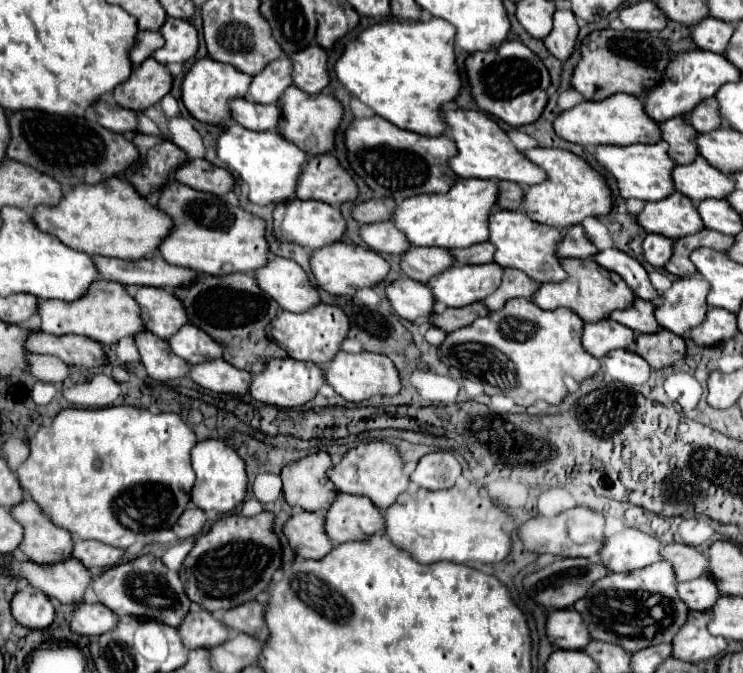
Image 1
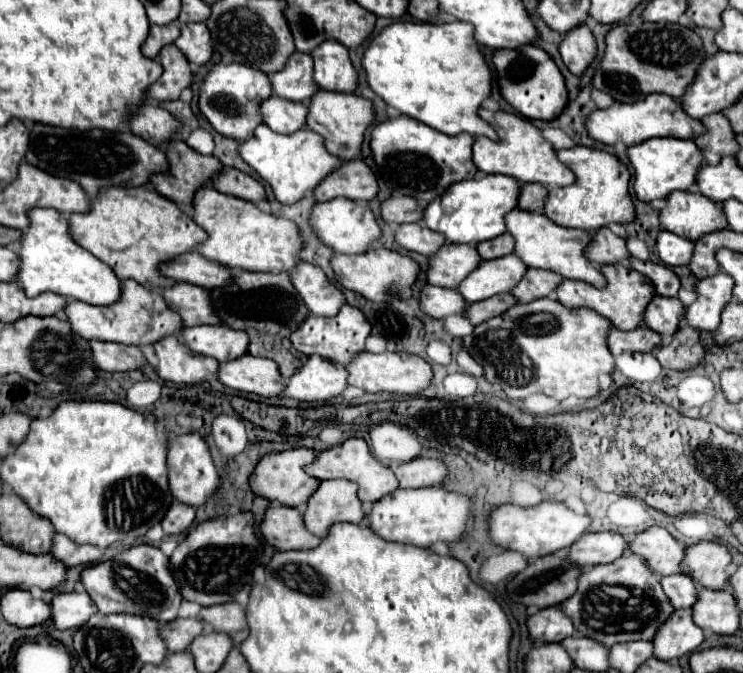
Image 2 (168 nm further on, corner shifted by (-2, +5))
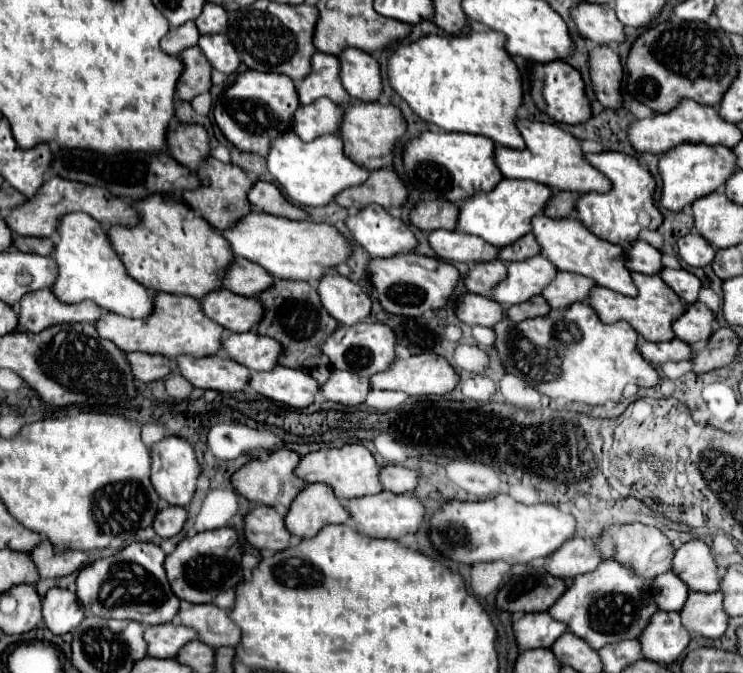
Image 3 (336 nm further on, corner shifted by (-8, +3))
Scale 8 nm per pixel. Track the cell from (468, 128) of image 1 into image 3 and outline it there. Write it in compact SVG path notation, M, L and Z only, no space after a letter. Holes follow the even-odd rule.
M521 119L521 135L527 143L527 149L523 151L509 147L495 149L495 163L507 179L531 179L559 191L577 191L577 193L589 193L589 191L607 193L607 189L611 187L611 181L605 179L603 173L599 173L593 165L585 161L581 141L571 133L563 131L561 127L557 127L555 123Z

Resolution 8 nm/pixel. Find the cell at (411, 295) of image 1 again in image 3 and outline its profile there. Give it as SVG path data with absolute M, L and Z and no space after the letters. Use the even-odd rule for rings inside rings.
M465 293L463 299L459 301L457 317L467 323L467 325L481 325L481 327L493 327L497 321L505 319L505 307L497 305L497 301L475 295L475 293Z

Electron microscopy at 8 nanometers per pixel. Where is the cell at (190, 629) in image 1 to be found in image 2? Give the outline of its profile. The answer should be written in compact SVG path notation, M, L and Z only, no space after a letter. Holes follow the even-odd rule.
M187 617L187 619L175 619L167 625L161 627L163 639L167 639L167 647L171 653L175 651L185 651L191 641L205 631L205 623L199 617Z

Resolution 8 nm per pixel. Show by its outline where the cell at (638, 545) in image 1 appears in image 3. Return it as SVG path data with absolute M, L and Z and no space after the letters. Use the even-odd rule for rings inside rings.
M569 539L557 553L551 553L545 559L545 569L553 573L553 577L561 577L563 581L569 581L581 573L593 571L601 563L601 555L597 553L595 541L587 539Z

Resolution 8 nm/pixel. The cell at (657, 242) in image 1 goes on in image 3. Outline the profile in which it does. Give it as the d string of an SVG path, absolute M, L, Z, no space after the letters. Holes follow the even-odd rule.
M689 233L677 241L677 251L679 251L681 259L693 267L705 267L715 257L715 249L709 245L709 241L705 241L705 237L693 235L693 233Z

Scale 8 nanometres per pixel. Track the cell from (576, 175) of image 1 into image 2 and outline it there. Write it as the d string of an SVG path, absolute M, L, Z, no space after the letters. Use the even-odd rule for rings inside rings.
M571 147L555 151L559 161L575 173L575 183L567 187L549 189L543 215L561 227L585 229L589 233L605 227L609 223L627 223L635 219L633 201L629 197L629 171L627 167L607 151L589 149L589 147Z

